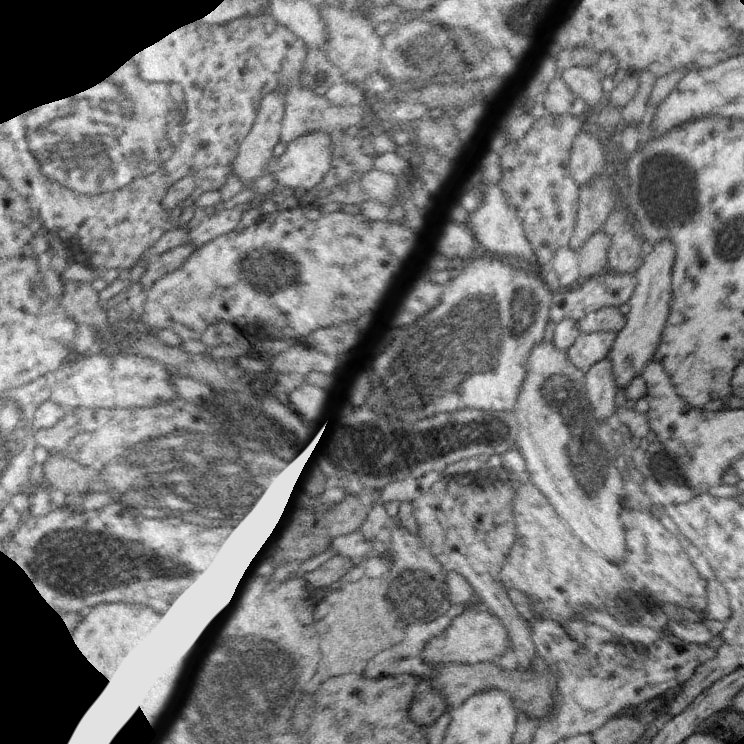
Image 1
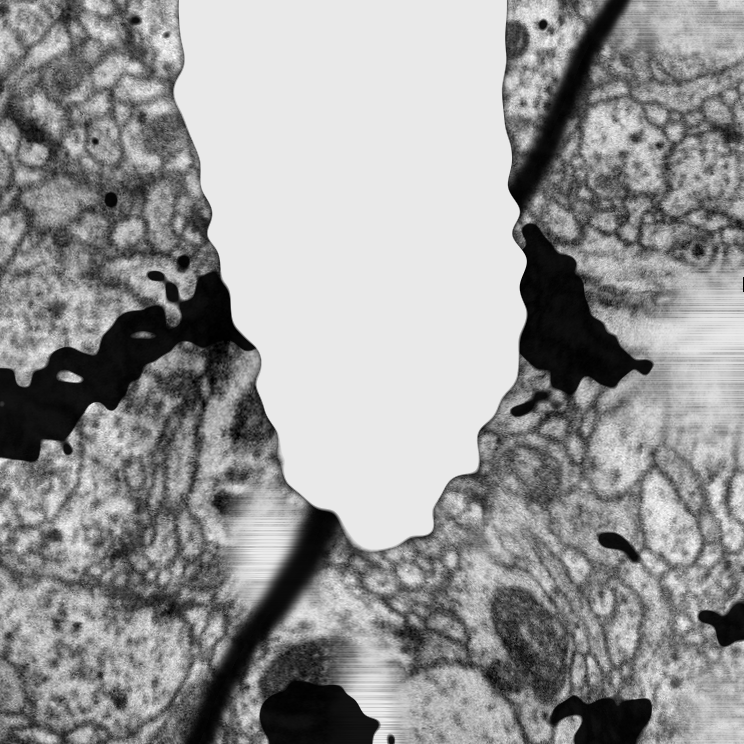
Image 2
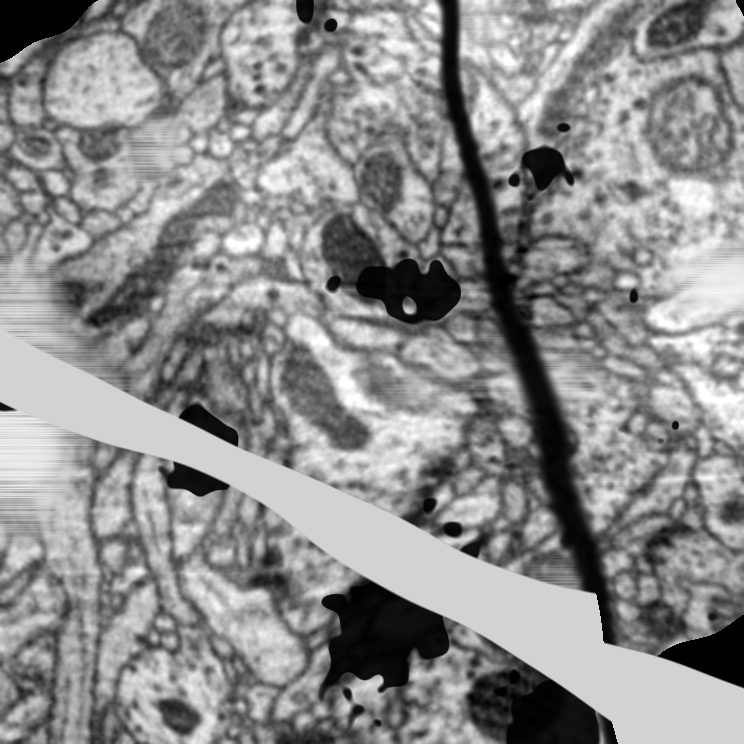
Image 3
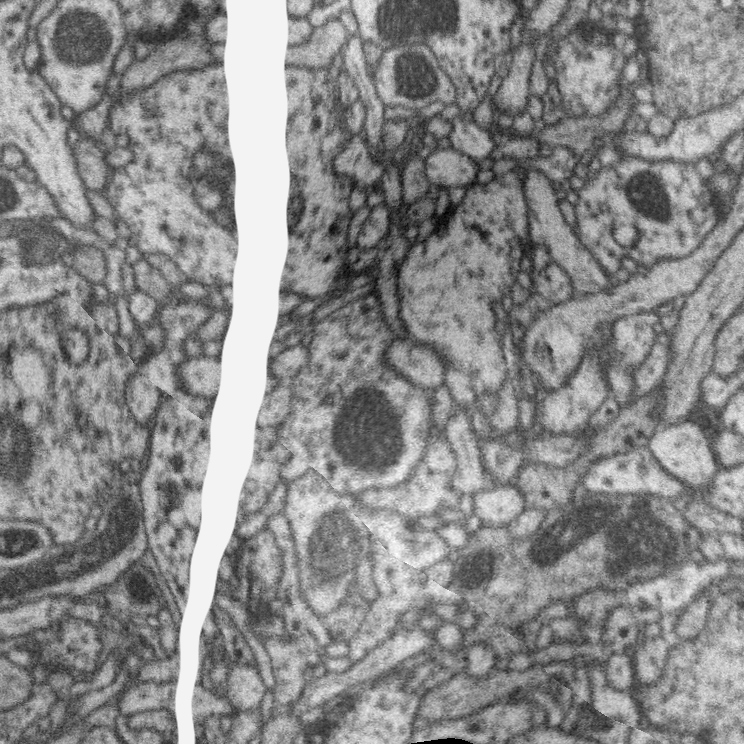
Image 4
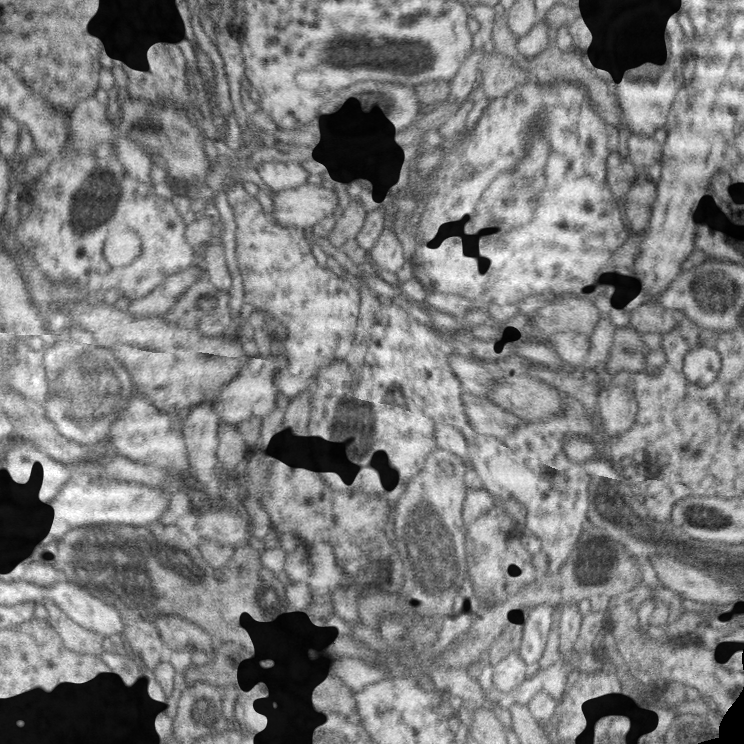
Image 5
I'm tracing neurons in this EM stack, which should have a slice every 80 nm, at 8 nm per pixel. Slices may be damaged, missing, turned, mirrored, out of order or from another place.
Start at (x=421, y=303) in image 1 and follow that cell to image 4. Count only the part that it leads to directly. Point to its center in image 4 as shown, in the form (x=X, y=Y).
(x=208, y=194)

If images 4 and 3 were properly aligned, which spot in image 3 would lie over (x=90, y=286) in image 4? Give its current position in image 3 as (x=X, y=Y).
(x=615, y=291)

